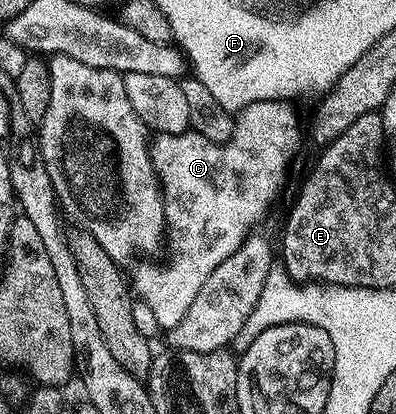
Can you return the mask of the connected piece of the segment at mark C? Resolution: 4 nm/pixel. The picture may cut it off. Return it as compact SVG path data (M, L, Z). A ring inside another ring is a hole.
M258 101L240 110L233 135L223 145L213 143L194 131L177 135L169 135L165 131L151 141L151 157L165 194L169 241L175 244L175 258L164 269L151 265L141 270L133 289L138 300L153 307L153 316L157 318L160 330L169 331L185 319L185 311L193 307L193 299L197 299L197 291L201 291L205 279L209 279L209 275L213 275L213 271L217 271L217 267L225 263L233 251L237 251L266 213L283 181L287 164L299 147L299 117L291 107L284 101Z

